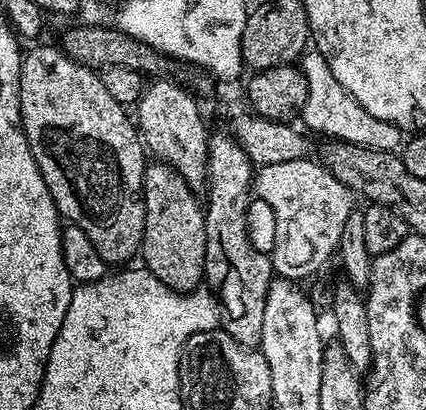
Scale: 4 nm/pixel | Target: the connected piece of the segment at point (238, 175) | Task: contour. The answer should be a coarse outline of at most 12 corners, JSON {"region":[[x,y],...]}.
{"region":[[209,138],[205,280],[224,332],[262,344],[276,274],[250,242],[256,167]]}

